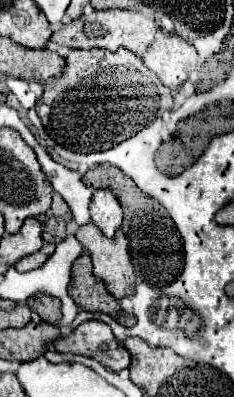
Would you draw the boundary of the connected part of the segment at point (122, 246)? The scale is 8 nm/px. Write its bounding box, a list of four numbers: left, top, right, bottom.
[76,224,134,298]

